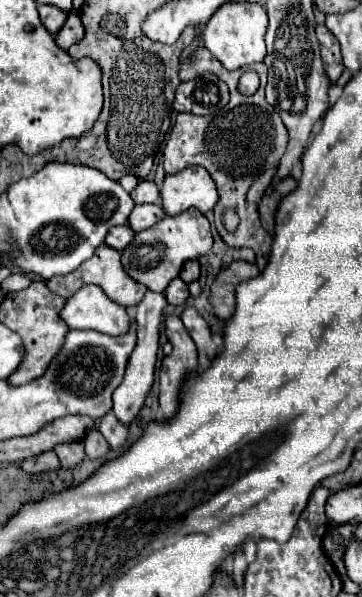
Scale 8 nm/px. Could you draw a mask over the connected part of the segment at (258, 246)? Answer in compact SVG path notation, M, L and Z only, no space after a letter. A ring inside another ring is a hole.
M198 48L186 62L180 64L178 76L181 82L187 82L198 78L205 72L218 74L218 78L228 84L230 102L224 106L224 110L210 114L210 116L194 116L194 114L178 114L176 116L176 122L170 130L170 136L168 136L168 142L164 148L164 170L166 170L166 174L176 174L192 164L204 166L210 172L210 176L218 188L218 202L214 206L214 224L216 224L220 238L230 248L240 248L240 246L252 248L256 252L258 268L264 270L266 258L268 258L268 252L272 246L272 236L262 228L260 214L256 212L254 206L258 204L266 186L276 176L276 168L278 168L280 158L288 144L288 130L282 124L278 112L264 98L266 66L262 62L252 64L252 66L242 66L240 70L228 72L228 70L224 70L224 66L220 66L220 62L212 54L208 54L206 48ZM246 70L258 72L260 80L262 80L262 84L254 96L242 96L236 90L238 78ZM228 206L232 206L240 216L240 224L234 234L226 232L224 224L222 224L222 214Z

